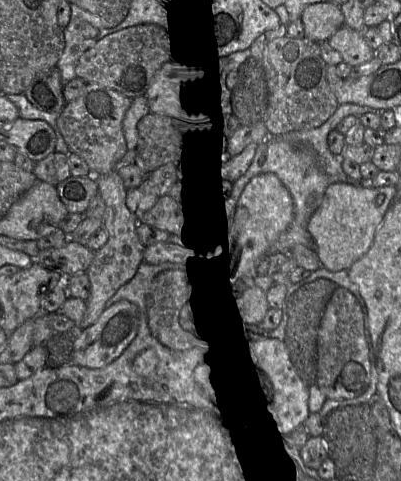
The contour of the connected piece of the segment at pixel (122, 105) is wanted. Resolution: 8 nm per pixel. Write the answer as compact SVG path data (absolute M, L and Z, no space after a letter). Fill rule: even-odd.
M86 83L81 95L68 102L57 120L57 126L71 153L78 155L90 168L92 176L117 170L127 153L122 122L132 100L95 83Z

